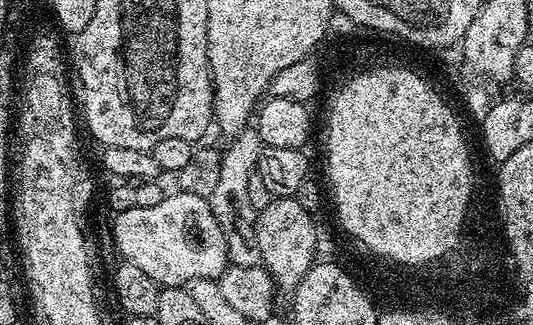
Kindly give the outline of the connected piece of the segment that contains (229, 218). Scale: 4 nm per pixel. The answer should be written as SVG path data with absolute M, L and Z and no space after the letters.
M246 128L240 130L232 139L233 144L221 155L221 167L219 168L219 180L216 187L209 195L209 207L213 209L215 220L219 220L219 226L223 228L225 243L229 249L229 261L234 266L256 266L260 263L261 253L257 243L257 215L251 204L251 192L247 189L251 185L251 176L257 172L257 161L263 149L261 138L256 129Z

